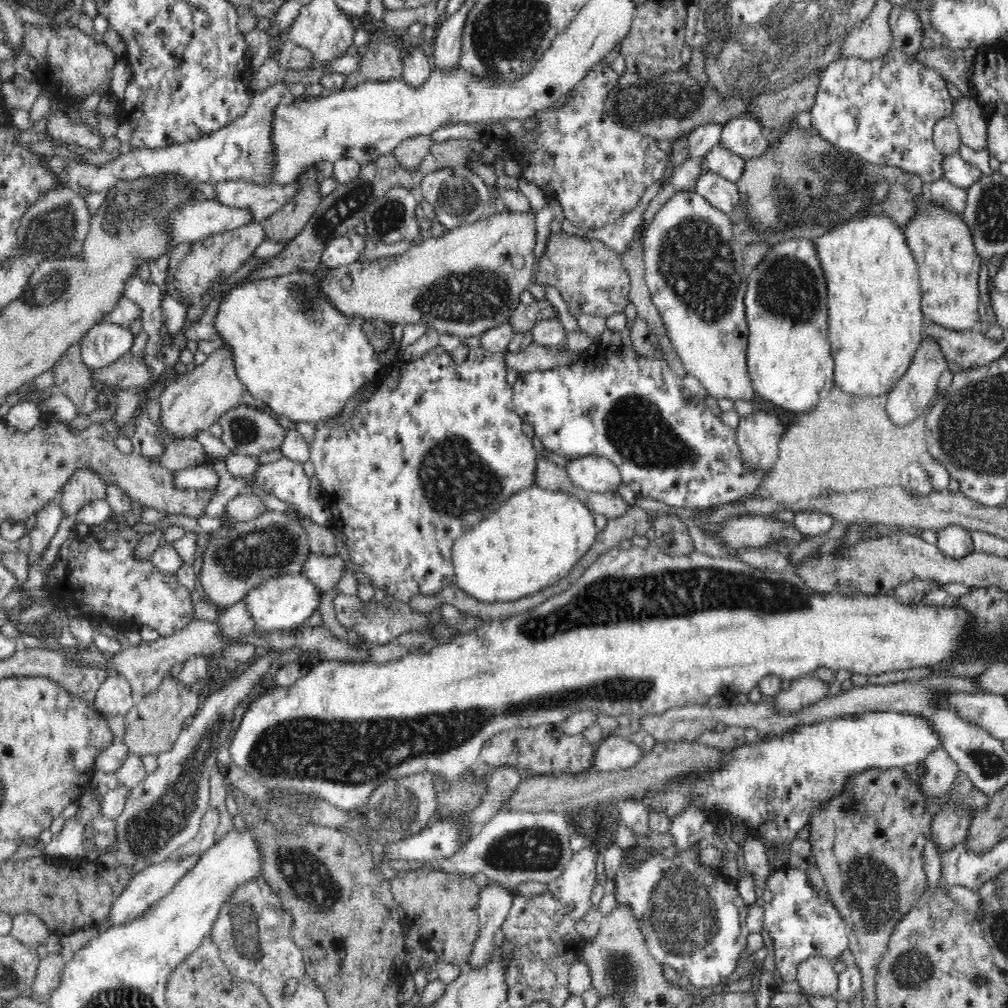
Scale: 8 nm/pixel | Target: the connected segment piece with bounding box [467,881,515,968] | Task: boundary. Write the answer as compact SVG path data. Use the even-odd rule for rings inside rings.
M492 881L481 889L477 907L480 932L472 954L467 958L467 966L480 968L488 960L488 956L492 956L494 941L498 938L502 923L510 913L514 895Z

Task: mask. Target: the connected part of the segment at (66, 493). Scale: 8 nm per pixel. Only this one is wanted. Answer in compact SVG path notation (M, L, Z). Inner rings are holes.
M81 469L63 486L61 509L63 516L74 516L78 510L92 500L106 499L106 483L92 469Z

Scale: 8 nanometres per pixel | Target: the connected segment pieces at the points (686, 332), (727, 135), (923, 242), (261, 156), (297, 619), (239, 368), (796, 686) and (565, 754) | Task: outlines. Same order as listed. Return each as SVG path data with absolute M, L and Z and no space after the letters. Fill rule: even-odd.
M694 190L680 191L670 197L643 230L645 281L654 306L661 314L668 338L688 374L696 376L708 395L718 400L751 402L756 396L747 369L749 328L745 313L748 279L744 274L744 245L733 235L731 216L712 206Z
M747 111L723 124L720 143L745 161L760 156L768 146L760 123Z
M926 191L920 196L915 215L902 229L919 268L921 309L925 320L953 331L978 330L978 278L982 259L976 252L972 231L962 216L952 209L934 205Z
M281 79L274 84L274 86L262 90L252 98L249 107L241 117L236 117L231 120L225 127L212 131L210 135L204 135L203 138L191 140L188 143L175 144L175 146L168 146L164 148L139 148L133 151L120 155L115 161L110 161L103 166L90 165L88 163L76 163L66 161L64 157L58 155L42 156L42 163L48 171L52 171L52 175L58 177L58 182L68 184L72 188L76 188L83 193L100 193L102 191L110 190L118 179L131 181L139 176L148 176L164 172L172 172L180 174L183 177L195 179L202 183L216 183L224 180L245 180L252 182L260 187L271 185L272 181L268 179L269 169L272 168L272 110L276 105L280 104L286 85L282 83Z
M306 573L284 574L266 579L257 587L246 593L248 612L253 618L256 632L258 630L285 630L297 627L308 618L320 604L317 586L308 580Z
M298 269L276 276L276 280L242 282L242 286L232 288L214 316L218 342L232 351L233 370L246 391L294 424L326 421L337 416L382 366L362 329L362 322L336 310L319 288L320 281L314 273Z
M815 675L801 676L792 680L788 690L780 691L773 700L773 707L779 714L794 714L802 708L826 696L828 682L822 682Z
M544 724L530 728L502 730L484 743L479 756L488 765L515 766L524 777L581 773L591 769L594 754L592 744L583 733L569 736L553 725Z

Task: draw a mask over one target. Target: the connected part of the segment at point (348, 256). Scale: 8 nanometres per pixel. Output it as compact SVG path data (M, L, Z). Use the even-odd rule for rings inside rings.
M354 229L329 240L321 254L321 264L335 269L340 265L357 263L364 248L364 240L365 237L358 235Z

